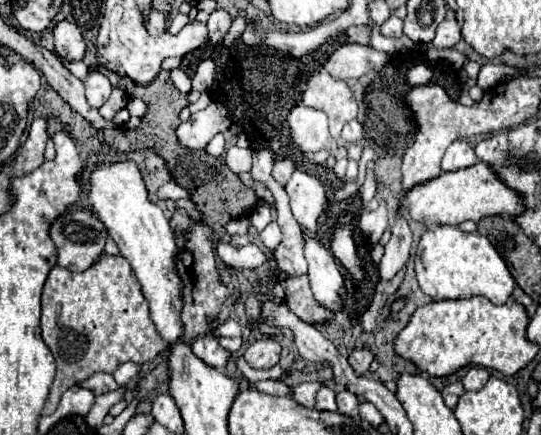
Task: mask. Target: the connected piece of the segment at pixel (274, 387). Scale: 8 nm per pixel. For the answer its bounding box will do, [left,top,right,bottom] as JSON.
[255,380,291,396]

